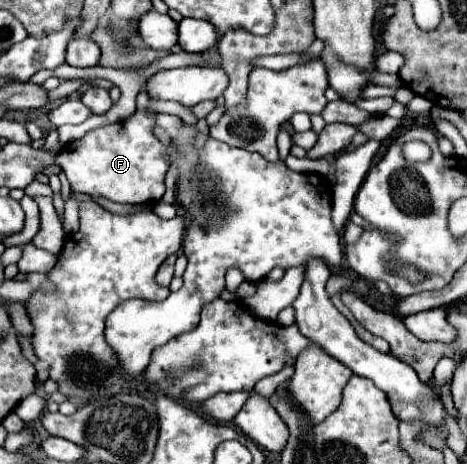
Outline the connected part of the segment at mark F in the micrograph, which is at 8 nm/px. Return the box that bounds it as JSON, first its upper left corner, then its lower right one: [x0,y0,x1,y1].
[54,111,168,205]

